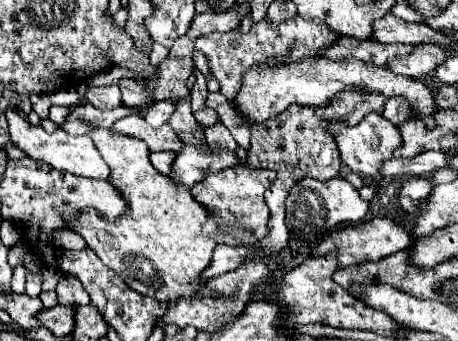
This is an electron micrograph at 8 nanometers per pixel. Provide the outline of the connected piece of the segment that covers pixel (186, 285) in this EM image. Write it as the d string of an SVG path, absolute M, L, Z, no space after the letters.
M92 129L90 137L96 141L102 159L112 171L108 181L126 197L128 211L118 221L102 221L98 213L82 213L80 221L70 225L70 231L80 233L102 263L142 295L158 301L218 297L202 279L202 271L208 269L216 247L216 241L210 241L202 233L210 211L194 201L186 185L176 185L152 167L150 151L142 141L112 137L110 129Z

